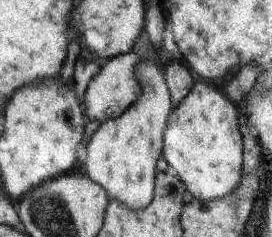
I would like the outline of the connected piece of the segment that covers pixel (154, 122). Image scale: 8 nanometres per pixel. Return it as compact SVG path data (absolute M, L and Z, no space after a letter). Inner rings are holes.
M141 59L136 66L136 77L142 88L140 98L118 118L104 120L83 148L86 178L100 184L110 201L116 200L130 210L144 210L154 197L157 162L163 157L163 137L172 111L163 72L164 67L158 67L154 60Z

